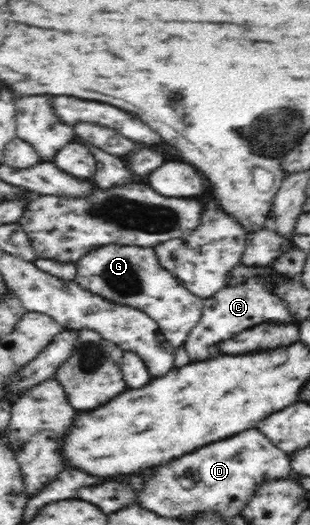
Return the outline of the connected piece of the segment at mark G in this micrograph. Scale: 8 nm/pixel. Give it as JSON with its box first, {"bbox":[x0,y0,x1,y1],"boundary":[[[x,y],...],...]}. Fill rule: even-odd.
{"bbox":[74,245,204,349],"boundary":[[[102,245],[93,248],[75,265],[77,275],[74,280],[82,288],[119,305],[140,309],[152,317],[160,329],[165,329],[167,333],[177,333],[177,341],[171,341],[175,349],[184,345],[187,336],[201,319],[204,299],[192,294],[170,271],[159,264],[154,248],[139,245]],[[173,311],[181,311],[183,315],[171,315]]]}

